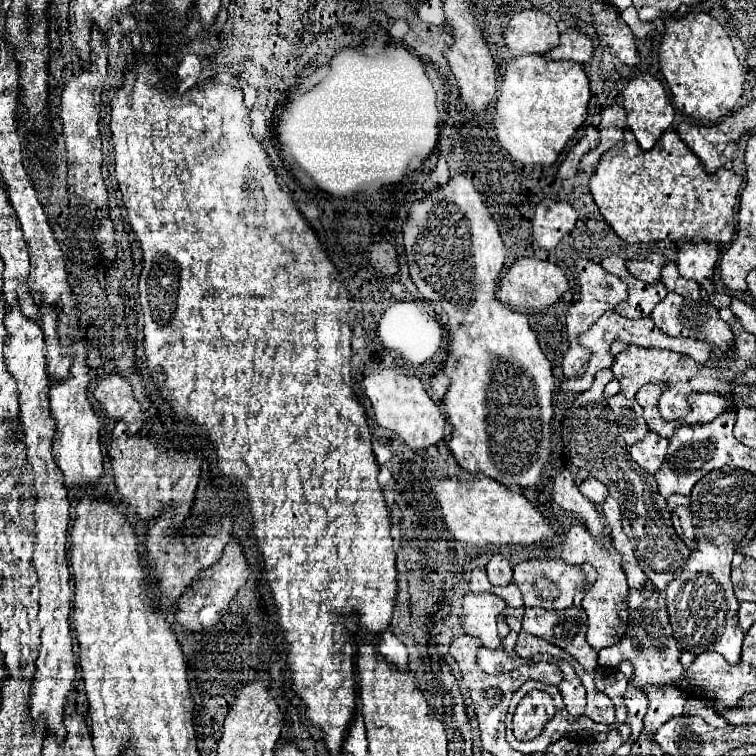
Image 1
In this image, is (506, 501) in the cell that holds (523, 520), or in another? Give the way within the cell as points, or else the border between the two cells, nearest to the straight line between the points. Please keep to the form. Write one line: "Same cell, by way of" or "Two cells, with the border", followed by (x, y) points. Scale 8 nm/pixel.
Same cell, by way of (525, 514)

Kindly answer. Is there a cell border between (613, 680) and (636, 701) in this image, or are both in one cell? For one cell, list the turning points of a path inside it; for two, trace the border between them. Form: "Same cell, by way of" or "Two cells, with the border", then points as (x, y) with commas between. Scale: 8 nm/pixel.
Two cells, with the border (626, 723), (627, 708), (624, 700), (627, 685), (629, 683)

